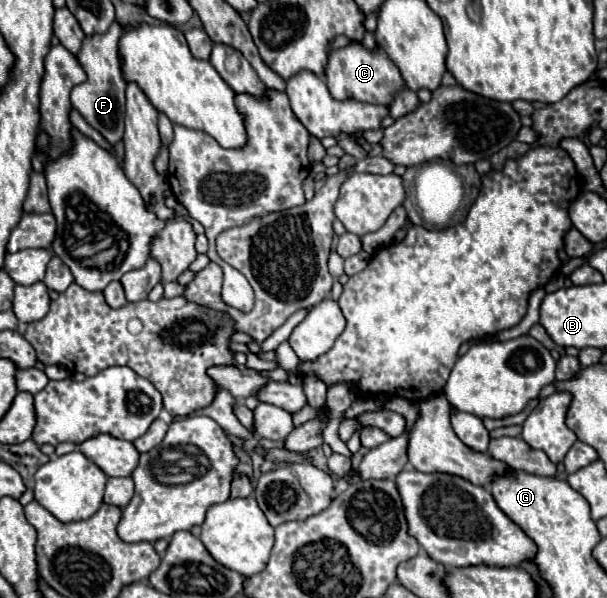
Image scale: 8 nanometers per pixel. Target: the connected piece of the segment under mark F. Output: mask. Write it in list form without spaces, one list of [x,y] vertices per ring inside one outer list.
[[[115,20],[105,34],[85,36],[81,52],[77,54],[79,64],[87,74],[87,82],[79,84],[71,90],[73,108],[95,128],[99,130],[109,144],[115,144],[123,138],[123,122],[125,122],[125,78],[121,72],[121,64],[117,58],[119,36],[123,36],[123,26]]]

